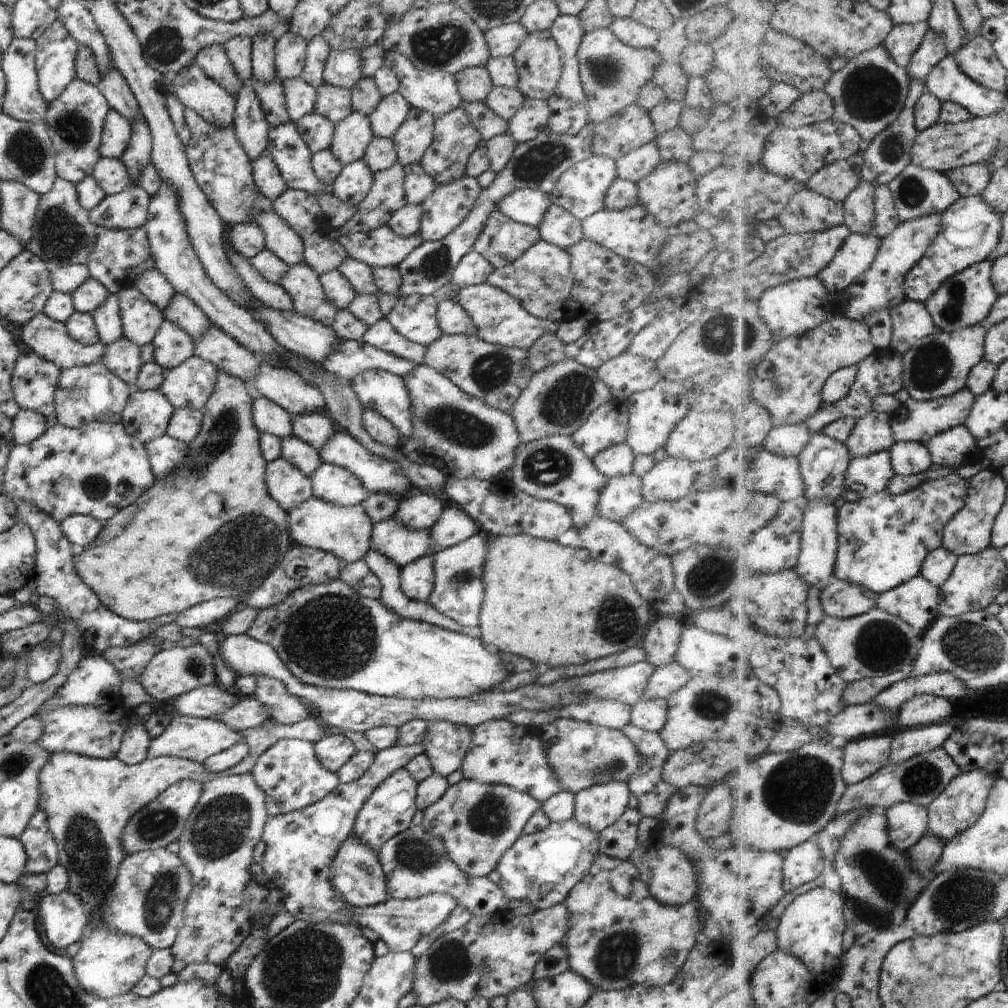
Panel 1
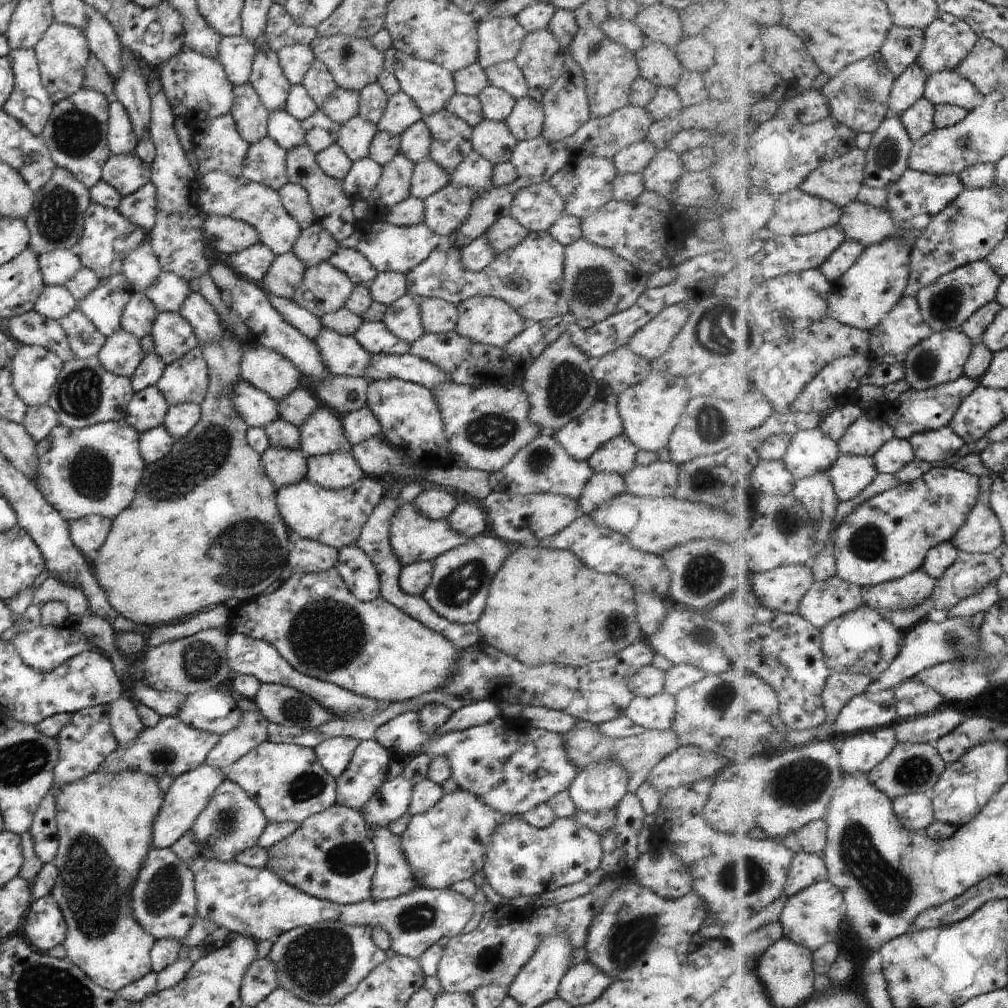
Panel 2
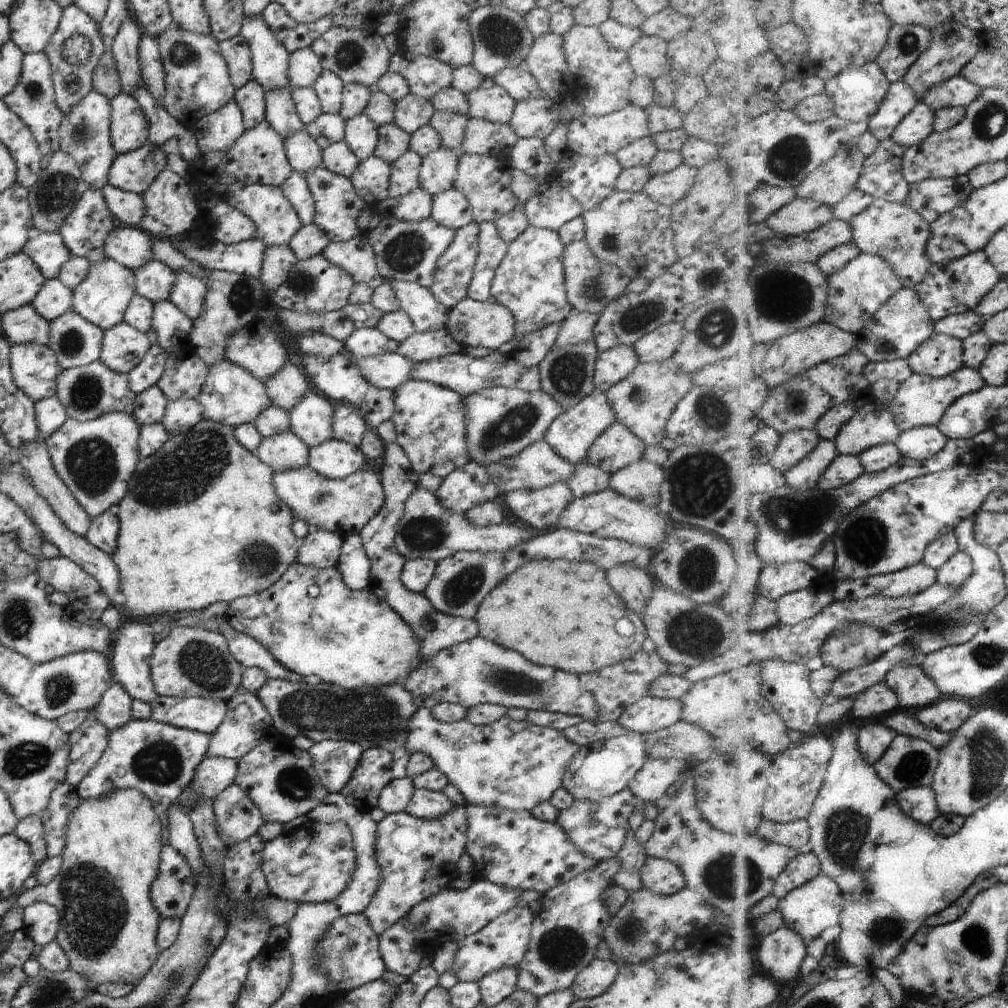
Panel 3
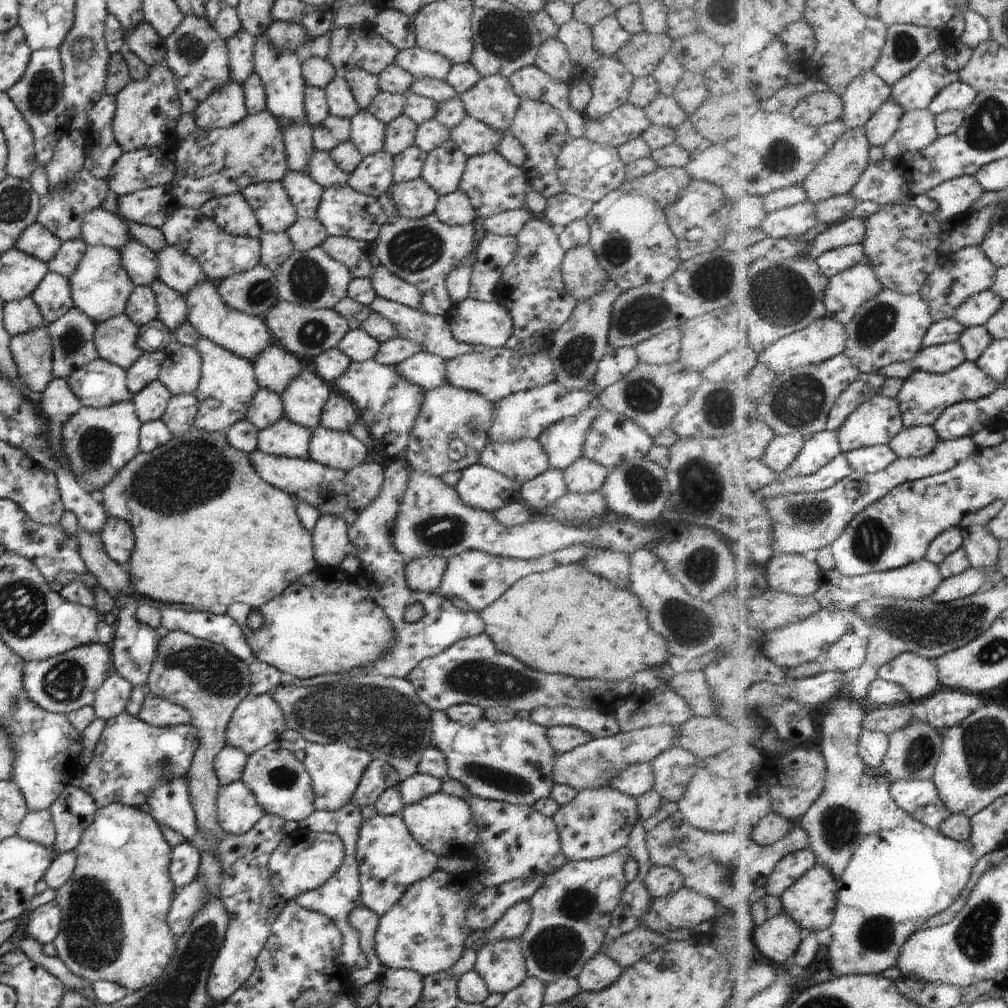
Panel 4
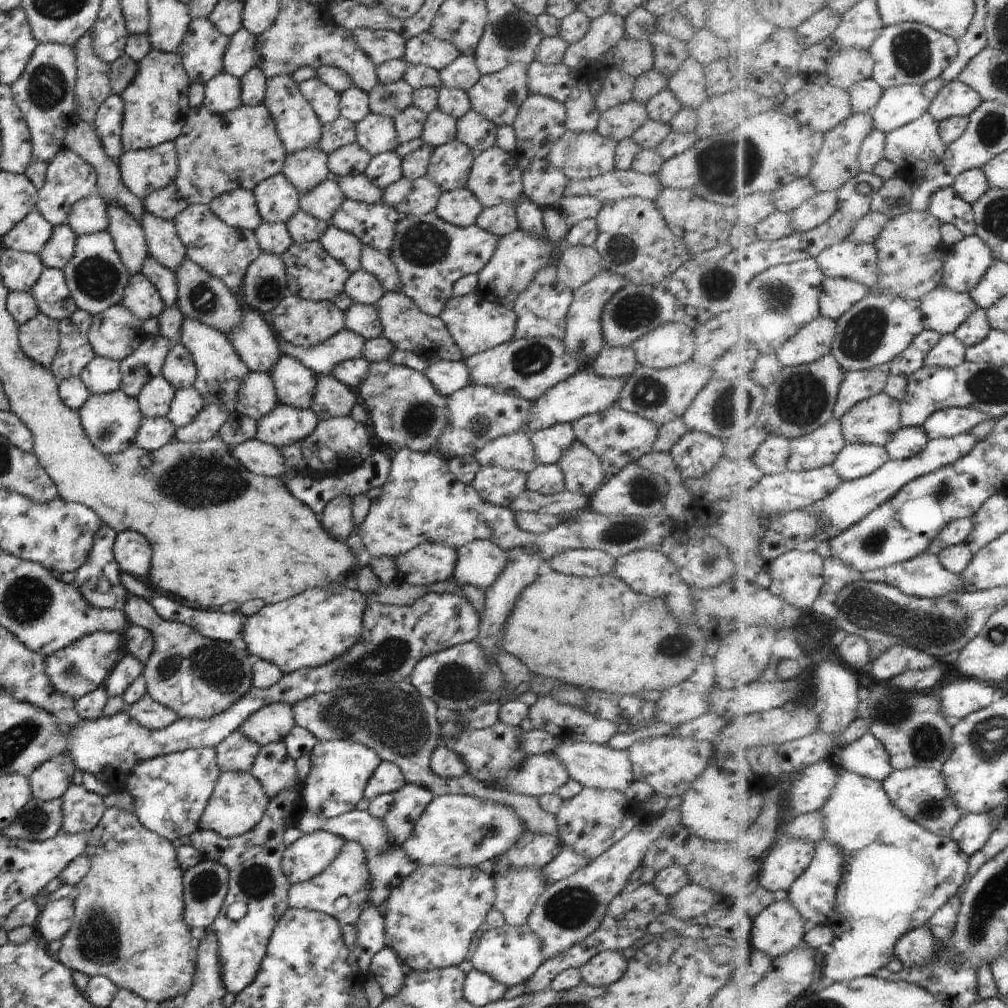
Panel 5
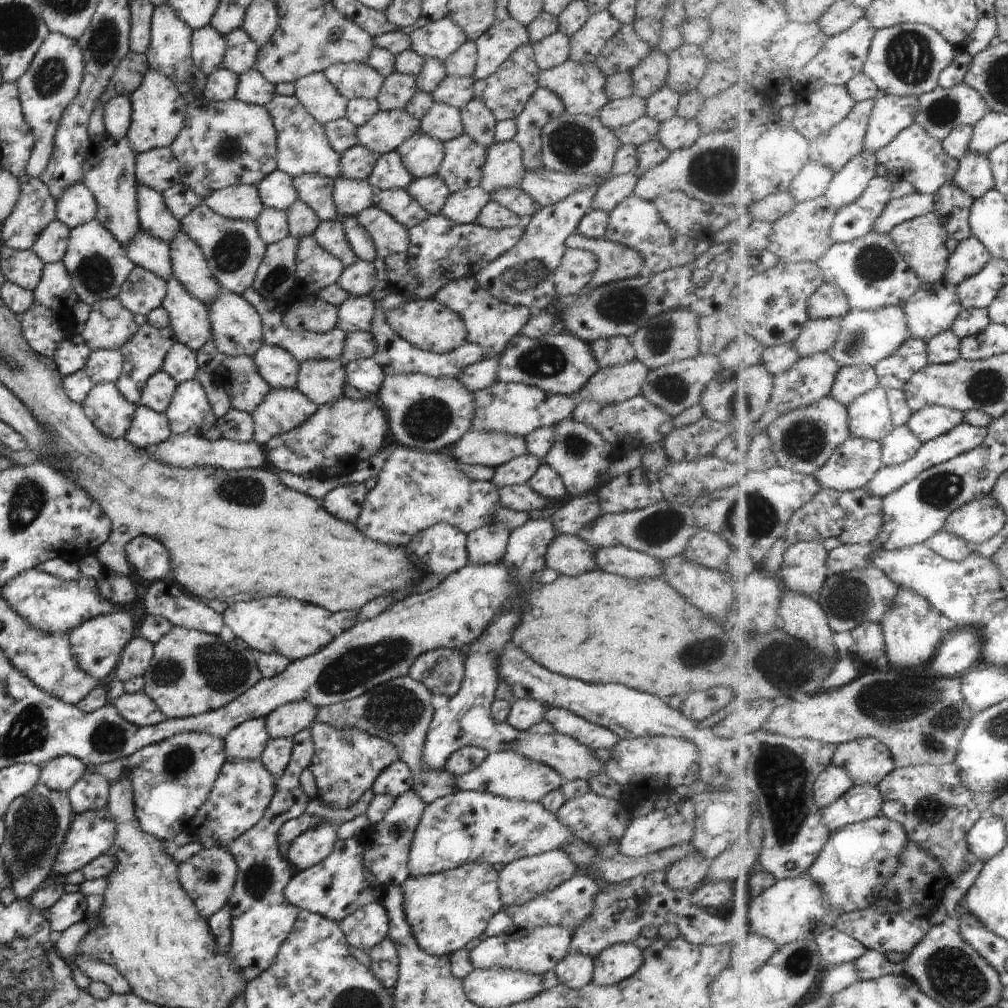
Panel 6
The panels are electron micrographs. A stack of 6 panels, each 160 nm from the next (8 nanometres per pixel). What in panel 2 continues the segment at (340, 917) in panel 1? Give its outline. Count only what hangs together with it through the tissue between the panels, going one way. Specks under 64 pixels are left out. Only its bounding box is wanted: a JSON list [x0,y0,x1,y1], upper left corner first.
[438,700,501,734]

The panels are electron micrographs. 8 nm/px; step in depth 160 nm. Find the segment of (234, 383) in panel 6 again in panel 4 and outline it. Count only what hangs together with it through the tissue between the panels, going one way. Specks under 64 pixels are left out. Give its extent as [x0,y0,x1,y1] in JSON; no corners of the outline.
[245,387,283,431]

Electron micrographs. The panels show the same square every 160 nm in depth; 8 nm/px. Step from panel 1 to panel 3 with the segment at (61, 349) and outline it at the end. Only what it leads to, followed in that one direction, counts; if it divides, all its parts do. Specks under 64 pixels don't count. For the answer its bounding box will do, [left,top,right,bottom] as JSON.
[1,304,50,345]

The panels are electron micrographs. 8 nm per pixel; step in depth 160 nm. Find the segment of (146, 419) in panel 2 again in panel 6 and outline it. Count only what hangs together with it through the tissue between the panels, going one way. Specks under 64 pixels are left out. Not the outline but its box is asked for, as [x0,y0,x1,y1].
[138,371,177,413]

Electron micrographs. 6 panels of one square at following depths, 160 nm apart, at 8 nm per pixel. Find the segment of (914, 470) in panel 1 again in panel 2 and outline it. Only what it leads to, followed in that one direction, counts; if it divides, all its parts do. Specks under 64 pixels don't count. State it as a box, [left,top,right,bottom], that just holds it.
[874,437,917,475]

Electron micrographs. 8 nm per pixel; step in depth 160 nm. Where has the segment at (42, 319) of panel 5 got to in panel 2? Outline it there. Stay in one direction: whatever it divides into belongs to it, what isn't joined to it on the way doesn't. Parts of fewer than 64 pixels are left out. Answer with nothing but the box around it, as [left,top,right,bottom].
[10,346,62,406]

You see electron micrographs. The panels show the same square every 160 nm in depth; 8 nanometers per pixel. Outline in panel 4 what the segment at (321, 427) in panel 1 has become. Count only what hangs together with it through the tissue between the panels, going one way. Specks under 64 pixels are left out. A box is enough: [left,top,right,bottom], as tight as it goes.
[252,342,302,396]

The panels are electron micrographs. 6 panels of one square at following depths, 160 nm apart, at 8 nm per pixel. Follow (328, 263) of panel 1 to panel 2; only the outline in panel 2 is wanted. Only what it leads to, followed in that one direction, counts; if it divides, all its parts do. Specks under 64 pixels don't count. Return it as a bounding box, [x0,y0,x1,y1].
[293,224,339,266]

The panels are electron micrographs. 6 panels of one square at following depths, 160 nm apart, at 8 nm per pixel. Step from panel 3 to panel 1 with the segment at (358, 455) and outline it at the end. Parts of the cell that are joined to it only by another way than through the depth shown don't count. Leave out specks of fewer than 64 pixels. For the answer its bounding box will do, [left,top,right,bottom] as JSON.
[310,463,369,507]

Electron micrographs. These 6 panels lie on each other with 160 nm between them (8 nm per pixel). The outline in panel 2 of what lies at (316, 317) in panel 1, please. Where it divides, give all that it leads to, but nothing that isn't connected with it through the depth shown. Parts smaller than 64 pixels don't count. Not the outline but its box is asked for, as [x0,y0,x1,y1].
[261,252,306,299]

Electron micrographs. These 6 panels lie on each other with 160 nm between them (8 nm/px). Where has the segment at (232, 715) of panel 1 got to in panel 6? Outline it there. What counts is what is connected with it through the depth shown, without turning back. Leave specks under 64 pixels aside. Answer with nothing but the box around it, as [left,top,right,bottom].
[110,692,168,727]

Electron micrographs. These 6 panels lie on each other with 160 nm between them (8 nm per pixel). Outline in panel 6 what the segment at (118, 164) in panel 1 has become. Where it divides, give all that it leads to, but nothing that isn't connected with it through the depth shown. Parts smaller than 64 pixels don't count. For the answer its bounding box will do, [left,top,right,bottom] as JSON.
[135,147,180,193]

